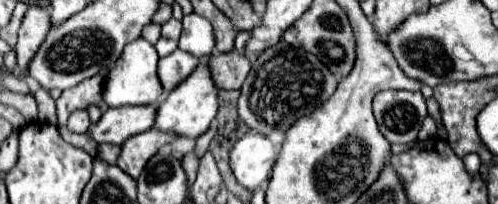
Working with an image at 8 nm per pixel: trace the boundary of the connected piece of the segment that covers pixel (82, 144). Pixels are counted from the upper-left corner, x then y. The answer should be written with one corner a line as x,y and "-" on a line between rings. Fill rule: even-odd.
59,128
59,132
67,143
71,143
89,153
94,159
97,157
98,144
93,141
87,134
76,134
68,128

